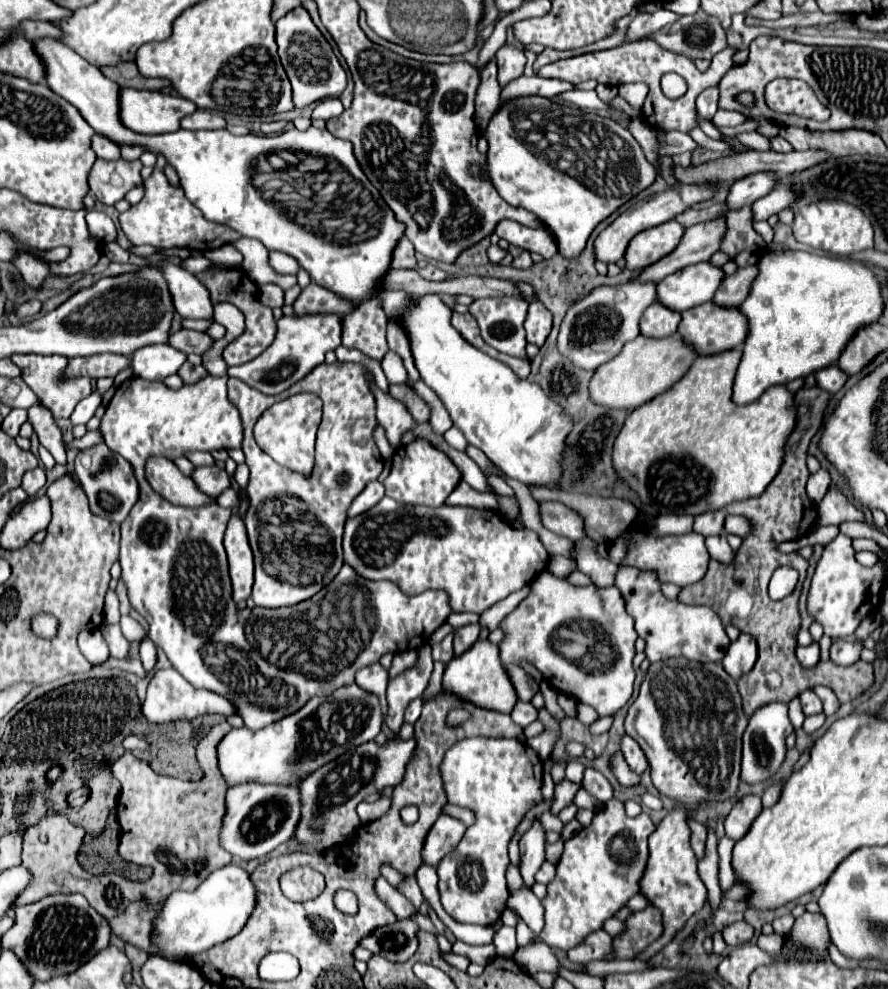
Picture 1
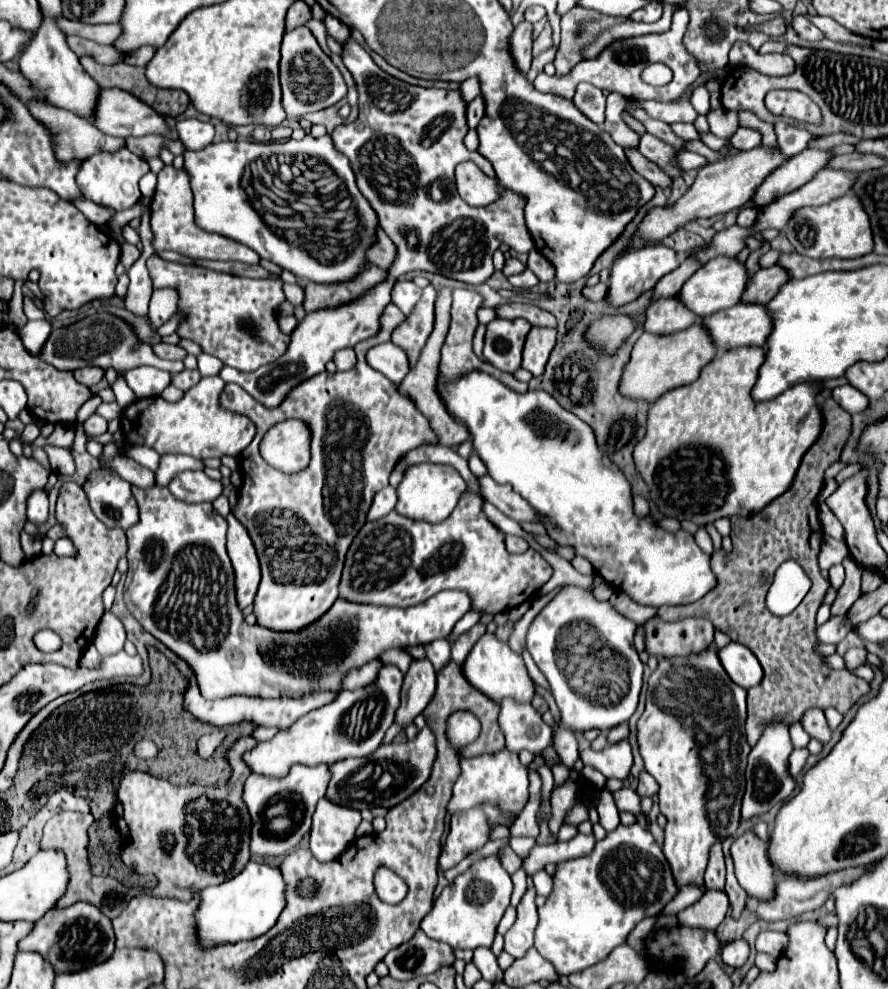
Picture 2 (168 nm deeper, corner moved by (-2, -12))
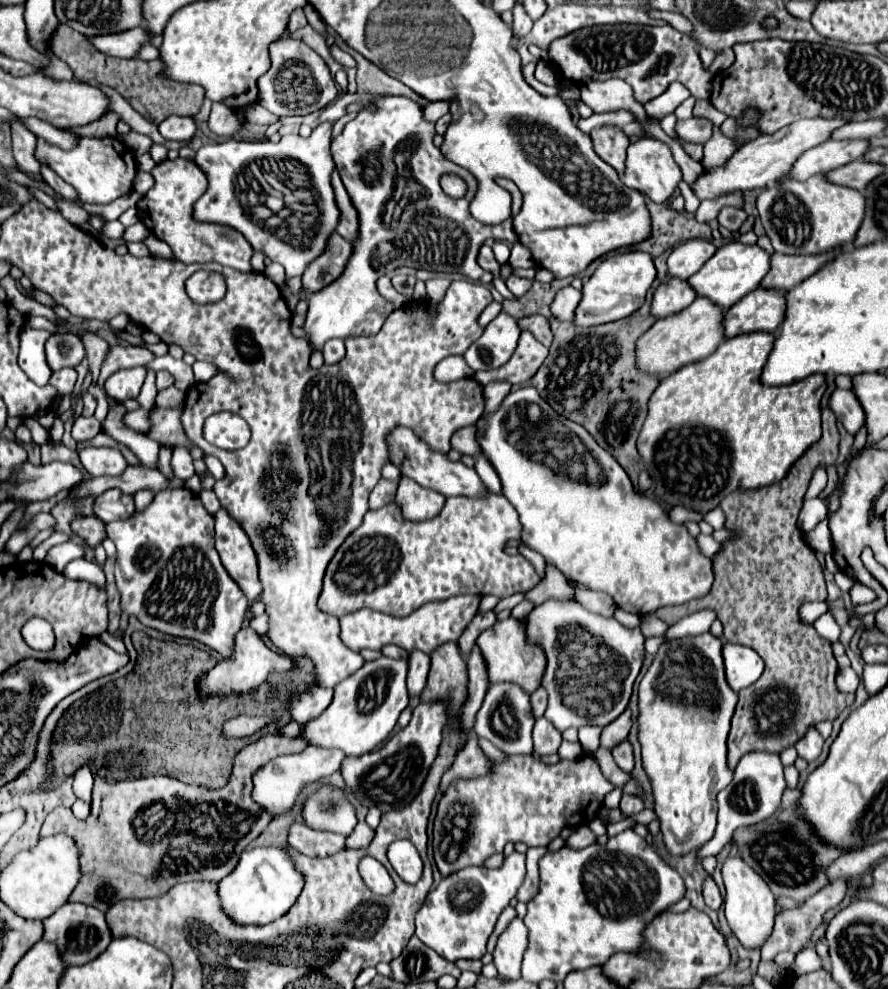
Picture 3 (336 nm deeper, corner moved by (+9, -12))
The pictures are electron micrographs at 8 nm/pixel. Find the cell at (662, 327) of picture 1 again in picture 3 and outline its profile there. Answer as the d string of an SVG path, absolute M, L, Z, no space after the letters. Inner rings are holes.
M665 278L653 294L649 312L653 318L667 318L667 316L673 316L673 314L681 312L683 308L687 308L693 300L695 300L693 290L689 288L689 284L685 280Z

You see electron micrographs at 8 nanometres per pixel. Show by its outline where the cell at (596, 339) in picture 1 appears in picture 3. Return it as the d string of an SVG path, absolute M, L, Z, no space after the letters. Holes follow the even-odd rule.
M687 240L685 244L679 244L667 258L667 268L671 278L687 280L697 272L709 256L713 256L715 246L707 240Z

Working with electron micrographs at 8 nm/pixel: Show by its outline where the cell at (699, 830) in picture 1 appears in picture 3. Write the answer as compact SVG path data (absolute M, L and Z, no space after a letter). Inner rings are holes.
M707 876L703 882L703 898L705 898L707 906L713 910L719 910L719 906L723 904L723 896L719 892L719 886L715 884L715 880L711 876Z

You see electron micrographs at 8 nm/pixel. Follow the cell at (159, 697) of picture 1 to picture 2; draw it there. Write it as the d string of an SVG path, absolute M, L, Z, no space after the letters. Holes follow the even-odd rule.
M190 686L186 692L186 700L184 706L186 710L190 710L198 720L202 722L210 722L214 726L228 726L228 724L238 724L242 720L248 722L256 722L258 726L278 726L278 728L288 728L292 726L300 716L304 716L310 710L322 708L324 704L330 704L336 698L336 692L332 690L320 690L320 692L308 692L302 698L256 698L256 696L228 696L228 698L220 698L220 700L206 700L198 686Z

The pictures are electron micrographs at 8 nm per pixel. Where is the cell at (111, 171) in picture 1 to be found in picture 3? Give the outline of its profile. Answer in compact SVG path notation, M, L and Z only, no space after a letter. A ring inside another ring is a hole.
M81 138L79 146L65 152L57 146L49 146L43 140L37 140L37 160L47 162L67 184L77 190L77 198L85 204L109 204L131 192L131 184L137 172L135 156L129 152L121 140L85 140Z

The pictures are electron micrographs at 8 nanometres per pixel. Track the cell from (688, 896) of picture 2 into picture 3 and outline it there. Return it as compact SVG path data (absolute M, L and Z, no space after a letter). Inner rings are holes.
M759 750L759 752L745 754L735 768L733 782L725 790L721 790L721 796L717 796L717 802L719 802L717 830L715 830L713 840L697 852L697 862L703 862L703 858L717 854L731 840L733 832L739 826L757 824L757 822L769 818L779 808L781 794L785 788L787 788L787 784L783 778L783 764L775 752L761 752Z

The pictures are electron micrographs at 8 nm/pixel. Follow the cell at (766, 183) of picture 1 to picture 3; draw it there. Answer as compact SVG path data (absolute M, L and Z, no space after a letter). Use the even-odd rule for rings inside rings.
M827 140L825 144L803 152L781 180L809 180L815 174L827 174L843 164L859 160L865 150L867 140Z

